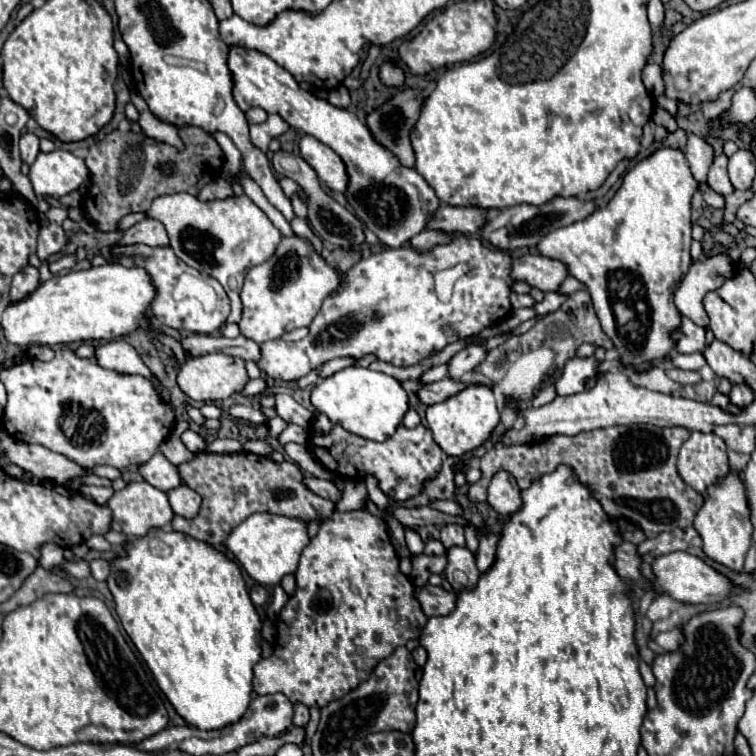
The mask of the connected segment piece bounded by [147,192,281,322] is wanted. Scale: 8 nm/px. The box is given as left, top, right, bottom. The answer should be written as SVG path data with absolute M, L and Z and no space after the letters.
M187 192L157 196L147 214L165 224L169 244L185 264L221 282L227 296L231 298L227 322L239 322L241 320L239 292L245 274L249 272L249 268L265 262L267 256L273 256L281 240L281 232L271 224L267 214L259 206L255 206L247 196L231 196L225 200L201 202L199 198Z

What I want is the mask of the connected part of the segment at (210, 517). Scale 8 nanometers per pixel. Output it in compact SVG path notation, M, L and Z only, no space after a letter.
M197 452L189 462L177 466L181 480L193 488L201 498L201 510L195 518L173 518L171 528L183 534L189 534L197 540L205 540L217 548L223 546L225 538L233 528L237 528L247 516L255 512L283 514L291 518L303 518L311 522L315 518L327 520L335 504L313 494L303 484L303 472L293 462L273 462L267 456L257 456L251 452L235 454L209 454Z

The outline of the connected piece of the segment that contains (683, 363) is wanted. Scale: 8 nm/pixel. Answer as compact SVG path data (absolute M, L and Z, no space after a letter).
M671 352L669 356L669 362L675 366L675 368L683 368L683 370L701 370L707 362L703 358L703 354L679 354L679 352Z

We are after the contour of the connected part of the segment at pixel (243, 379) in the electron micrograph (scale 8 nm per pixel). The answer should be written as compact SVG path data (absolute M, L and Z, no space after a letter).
M219 352L217 354L203 354L197 358L189 356L177 376L177 382L179 382L181 390L185 392L185 396L191 400L199 400L199 402L225 400L231 394L243 390L249 380L251 378L247 376L247 368L245 368L243 358L235 358L235 356L227 356L227 354L219 354Z

